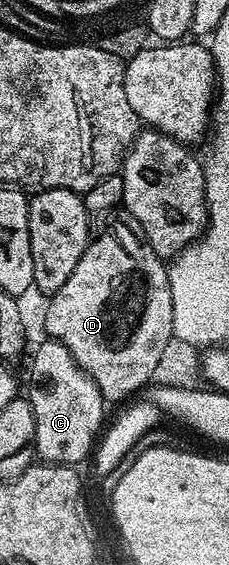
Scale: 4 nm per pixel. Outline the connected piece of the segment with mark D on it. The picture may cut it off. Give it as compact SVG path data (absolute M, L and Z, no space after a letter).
M124 221L125 223L110 222L105 232L101 236L94 238L90 242L89 247L83 253L83 257L79 257L79 265L75 265L75 273L71 273L71 277L67 277L67 282L63 284L63 289L59 289L48 300L49 308L45 311L45 332L44 334L51 339L57 339L63 345L67 345L67 349L71 353L71 357L75 357L75 361L90 375L95 381L95 385L99 385L99 389L103 393L103 397L110 404L117 403L120 399L125 399L128 395L133 395L141 386L148 384L155 370L155 365L162 356L163 349L167 346L167 341L174 337L173 333L173 310L171 309L171 285L169 284L169 273L166 264L155 253L155 249L151 249L151 245L145 240L141 234L141 228L132 221Z

